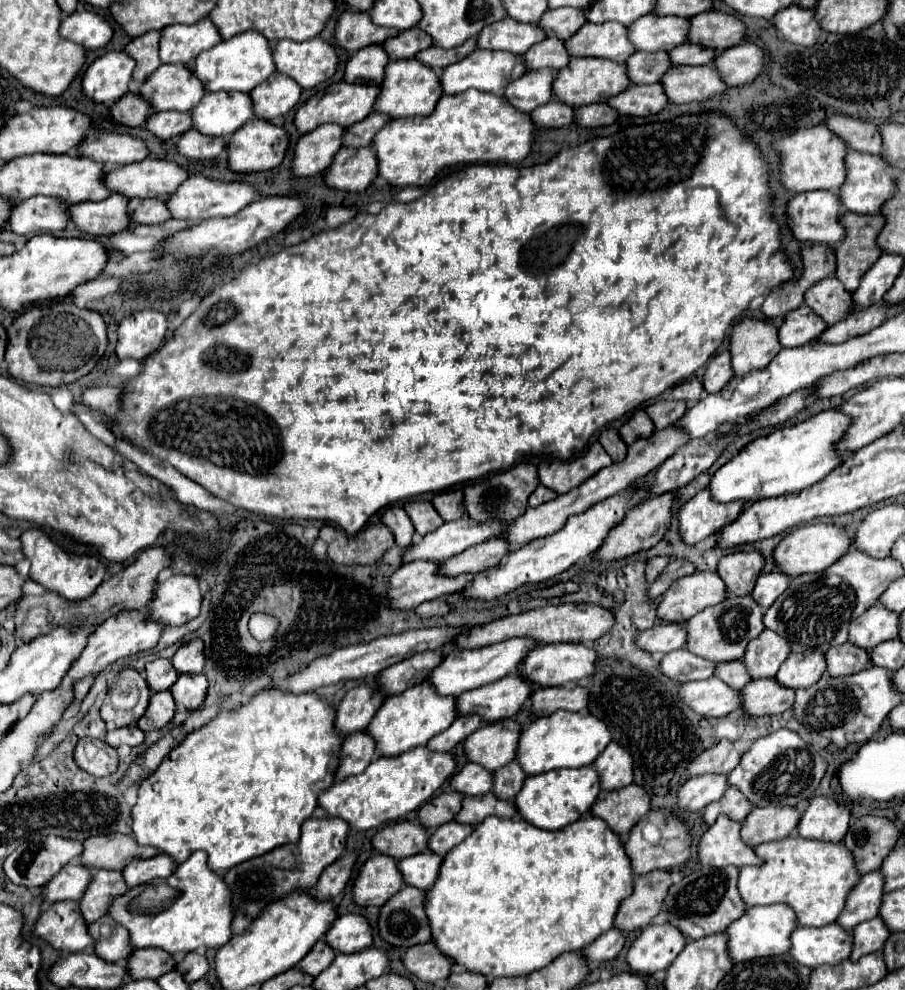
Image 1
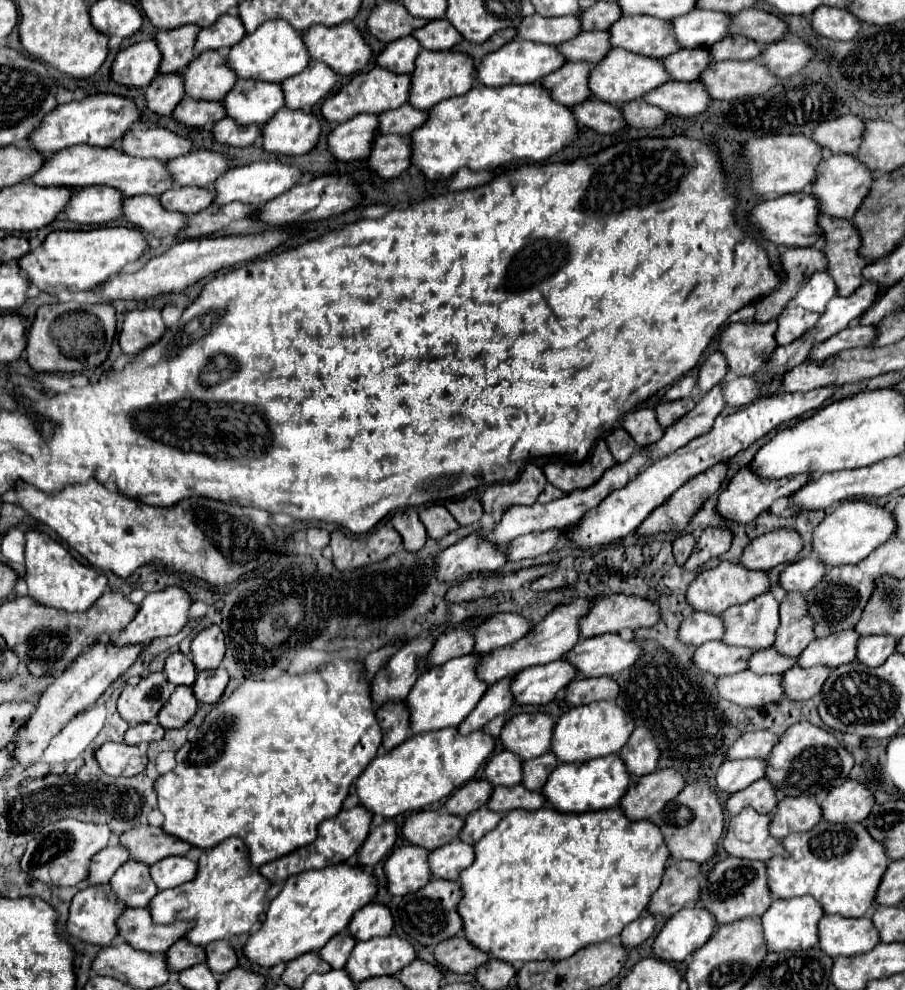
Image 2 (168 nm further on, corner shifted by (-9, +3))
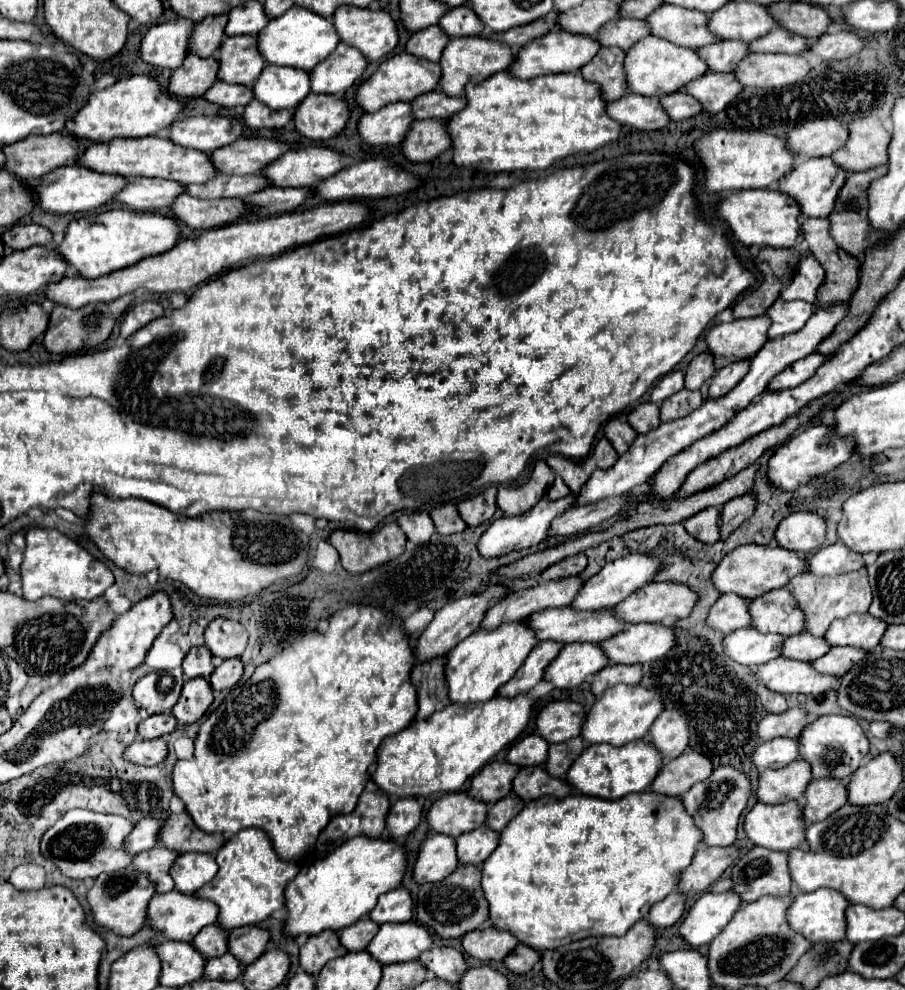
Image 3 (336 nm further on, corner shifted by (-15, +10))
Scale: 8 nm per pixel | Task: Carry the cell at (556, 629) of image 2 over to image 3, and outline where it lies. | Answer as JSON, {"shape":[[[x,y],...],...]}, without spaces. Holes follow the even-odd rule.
{"shape":[[[630,554],[626,558],[614,560],[614,562],[606,564],[598,574],[594,574],[592,578],[588,578],[582,584],[582,588],[578,590],[578,594],[572,600],[570,608],[576,608],[576,610],[614,608],[618,602],[622,602],[632,592],[636,592],[640,586],[648,584],[658,570],[660,570],[660,560],[658,558],[652,558],[652,556],[644,556],[644,554]]]}

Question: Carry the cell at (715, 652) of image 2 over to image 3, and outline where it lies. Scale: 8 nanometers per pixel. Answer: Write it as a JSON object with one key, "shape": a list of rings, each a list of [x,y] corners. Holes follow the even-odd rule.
{"shape":[[[740,628],[724,636],[724,654],[738,664],[758,666],[780,656],[784,636],[760,634],[752,628]]]}

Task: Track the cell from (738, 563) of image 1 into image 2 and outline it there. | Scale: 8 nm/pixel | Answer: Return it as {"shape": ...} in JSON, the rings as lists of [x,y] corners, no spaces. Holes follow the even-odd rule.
{"shape":[[[776,529],[756,537],[742,555],[746,569],[772,569],[780,563],[792,563],[804,543],[796,529]]]}

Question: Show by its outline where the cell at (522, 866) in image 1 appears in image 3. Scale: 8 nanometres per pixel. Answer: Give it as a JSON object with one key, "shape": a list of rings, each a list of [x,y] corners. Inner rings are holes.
{"shape":[[[650,790],[646,792],[638,792],[638,794],[628,794],[620,800],[600,800],[600,798],[590,798],[590,796],[580,796],[580,794],[572,794],[566,796],[562,800],[556,798],[538,798],[538,800],[530,800],[526,802],[526,806],[522,808],[522,812],[512,818],[506,828],[500,832],[500,840],[496,850],[488,856],[488,860],[484,860],[482,864],[482,888],[486,894],[486,900],[490,904],[490,920],[492,926],[496,930],[504,930],[514,934],[522,944],[534,948],[534,950],[554,950],[562,944],[568,944],[572,940],[582,940],[588,936],[622,936],[632,924],[636,924],[638,920],[642,920],[650,906],[662,898],[666,898],[678,884],[678,872],[684,870],[694,852],[696,852],[696,844],[702,840],[702,832],[694,826],[692,816],[686,814],[680,798],[676,796],[660,796],[654,794]]]}

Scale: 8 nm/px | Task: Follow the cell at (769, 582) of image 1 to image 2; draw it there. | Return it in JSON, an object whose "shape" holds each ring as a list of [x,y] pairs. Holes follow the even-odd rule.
{"shape":[[[812,553],[796,563],[790,563],[780,575],[780,585],[786,591],[810,591],[814,589],[826,575],[828,567],[820,561],[816,553]]]}

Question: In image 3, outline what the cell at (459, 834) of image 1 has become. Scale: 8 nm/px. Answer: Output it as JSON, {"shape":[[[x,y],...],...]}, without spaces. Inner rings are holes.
{"shape":[[[506,796],[506,798],[498,800],[496,804],[492,804],[492,806],[488,808],[486,826],[492,828],[494,832],[500,832],[522,808],[524,808],[524,802],[520,802],[520,798],[516,798],[516,796]]]}

